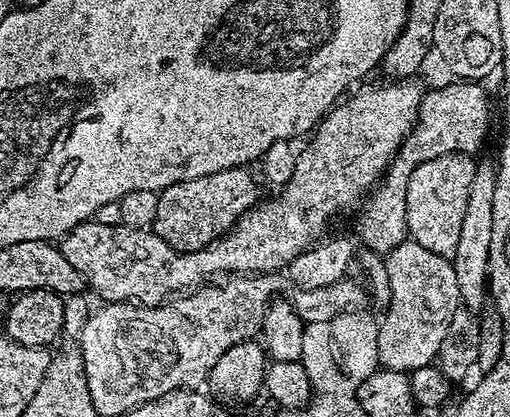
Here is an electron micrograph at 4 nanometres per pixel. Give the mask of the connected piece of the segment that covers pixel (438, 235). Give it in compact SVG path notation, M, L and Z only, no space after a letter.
M443 153L438 159L422 163L414 175L410 175L410 183L406 187L408 237L426 247L426 251L452 257L461 234L475 167L476 161L469 154Z

